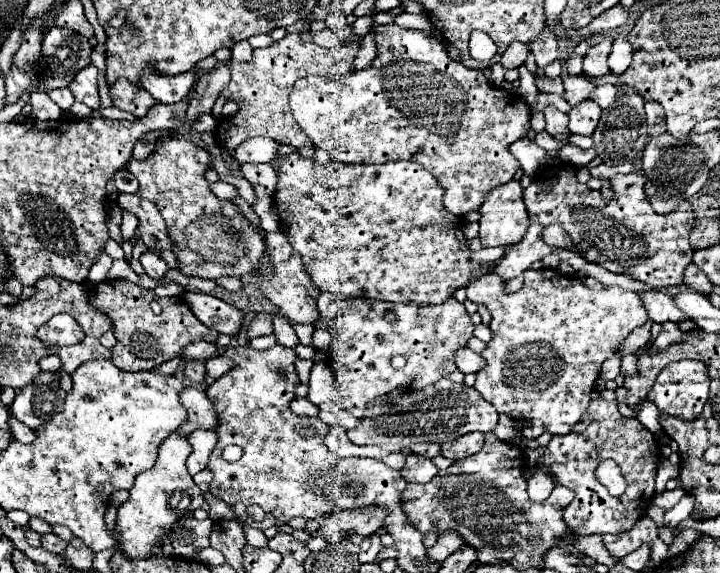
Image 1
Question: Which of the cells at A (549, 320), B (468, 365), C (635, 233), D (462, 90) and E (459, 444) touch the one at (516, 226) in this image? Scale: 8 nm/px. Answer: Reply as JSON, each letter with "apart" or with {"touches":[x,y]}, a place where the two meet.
{"A":"apart","B":"apart","C":{"touches":[525,206]},"D":{"touches":[492,190]},"E":"apart"}

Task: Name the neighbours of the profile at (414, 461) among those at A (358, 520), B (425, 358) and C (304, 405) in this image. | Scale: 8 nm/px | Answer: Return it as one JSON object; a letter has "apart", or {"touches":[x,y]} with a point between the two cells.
{"A":"apart","B":"apart","C":"apart"}

